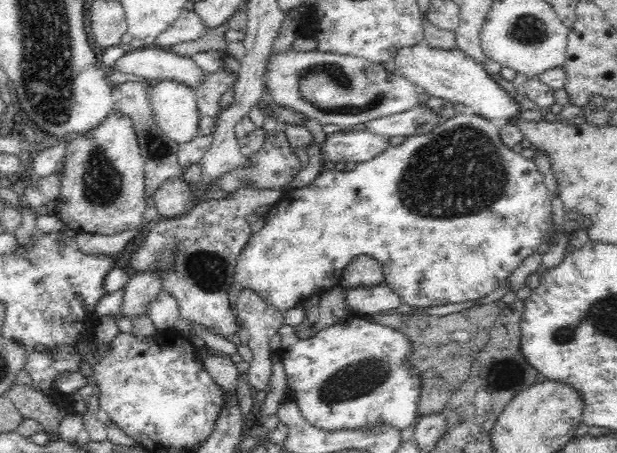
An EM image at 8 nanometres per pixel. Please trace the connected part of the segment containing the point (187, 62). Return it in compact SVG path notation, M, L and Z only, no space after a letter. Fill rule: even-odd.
M151 46L143 49L127 50L114 62L111 71L123 72L123 74L135 74L150 84L157 81L179 81L191 88L200 85L207 76L191 56L175 55L169 49L161 49Z

